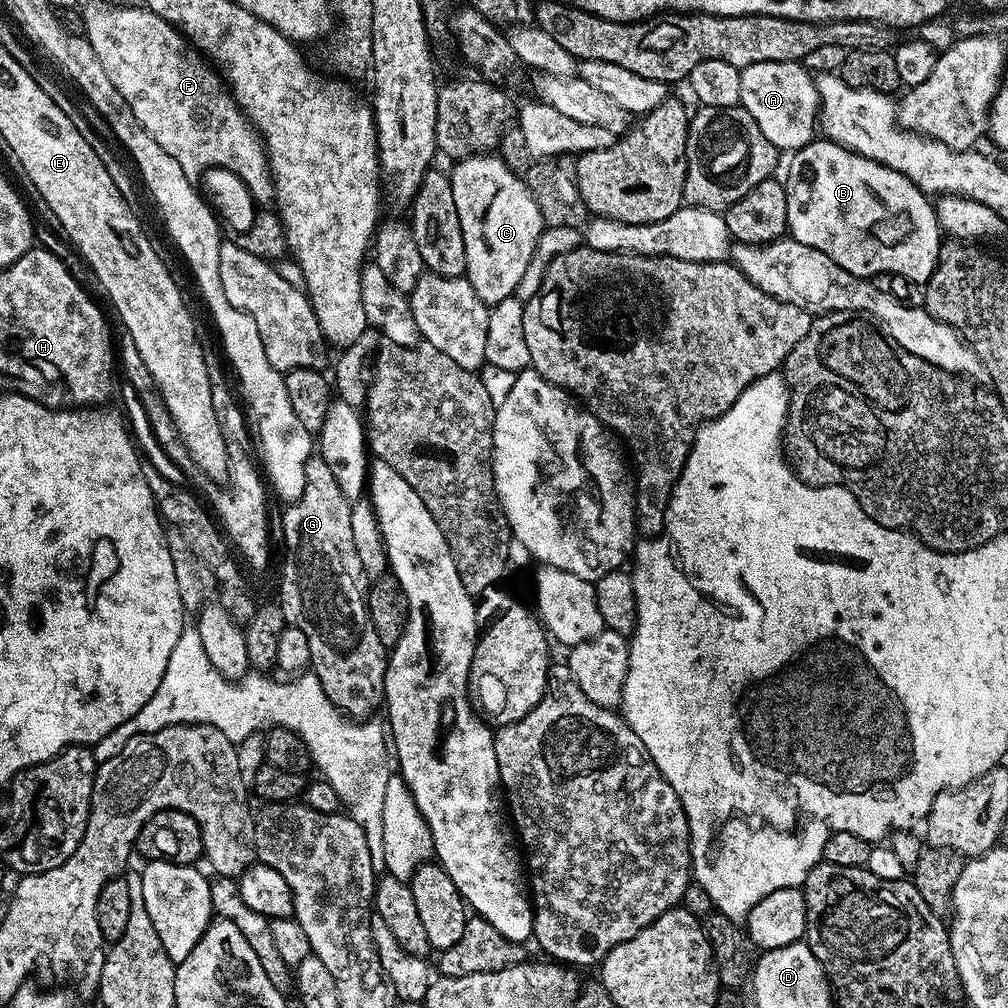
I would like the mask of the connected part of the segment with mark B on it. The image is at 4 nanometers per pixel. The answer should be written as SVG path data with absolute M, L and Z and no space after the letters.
M813 138L793 151L790 158L788 180L785 179L783 185L788 232L794 240L822 250L854 276L871 279L890 272L900 273L921 286L928 283L938 264L942 230L933 201L920 187L893 168L851 152L827 138Z

